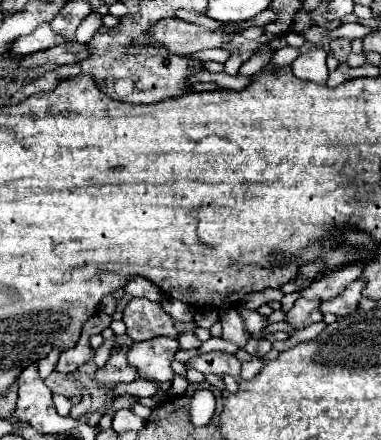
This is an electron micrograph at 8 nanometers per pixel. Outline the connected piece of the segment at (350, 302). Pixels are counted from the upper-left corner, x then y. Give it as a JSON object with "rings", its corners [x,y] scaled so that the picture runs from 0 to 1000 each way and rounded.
{"rings":[[[934,634],[924,639],[898,670],[887,670],[871,684],[850,684],[845,689],[845,711],[877,711],[877,716],[913,716],[940,698],[940,684],[950,680],[950,652],[955,639]]]}

